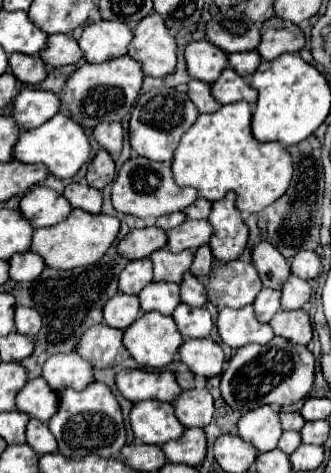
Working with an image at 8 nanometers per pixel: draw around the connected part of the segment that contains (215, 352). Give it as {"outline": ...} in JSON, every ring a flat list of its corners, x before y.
{"outline":[[211,338,185,340,179,348,181,362,197,376,217,376,223,370,225,354,221,346]]}

